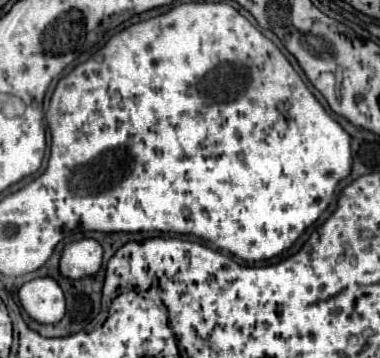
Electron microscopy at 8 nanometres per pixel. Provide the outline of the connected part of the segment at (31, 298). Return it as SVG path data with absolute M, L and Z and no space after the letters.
M38 277L20 287L20 303L38 323L58 323L66 313L66 301L60 285L50 277Z

